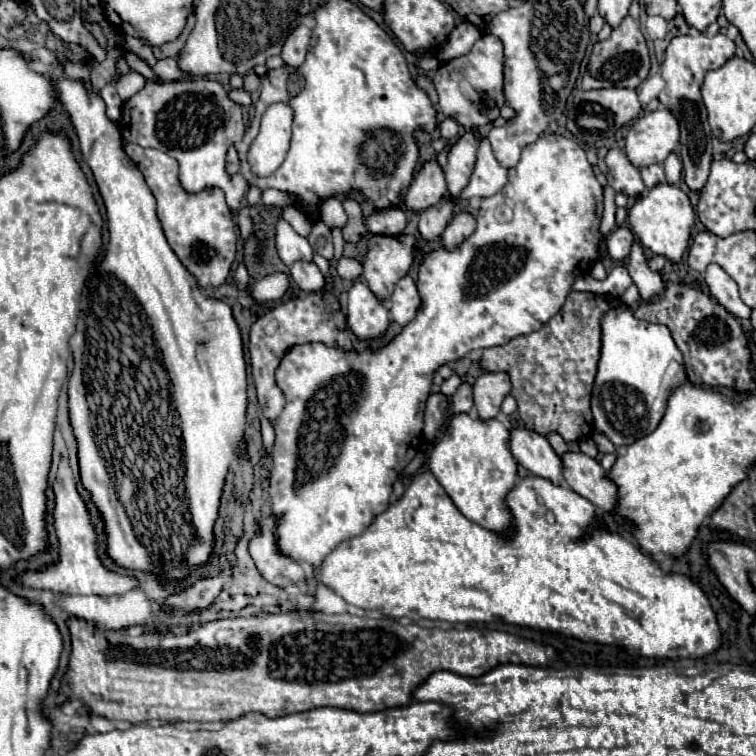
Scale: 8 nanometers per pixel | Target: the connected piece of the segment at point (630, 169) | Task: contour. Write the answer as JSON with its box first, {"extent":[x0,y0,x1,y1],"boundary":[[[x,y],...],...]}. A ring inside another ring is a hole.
{"extent":[605,150,645,198],"boundary":[[[609,150],[609,154],[605,156],[605,164],[609,170],[607,182],[615,192],[625,194],[627,198],[639,198],[645,192],[639,168],[635,168],[621,150]]]}

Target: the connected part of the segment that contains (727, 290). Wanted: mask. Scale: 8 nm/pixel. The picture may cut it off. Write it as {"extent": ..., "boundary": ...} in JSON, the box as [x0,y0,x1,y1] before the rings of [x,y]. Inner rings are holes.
{"extent":[705,264,751,318],"boundary":[[[709,264],[705,270],[705,284],[709,288],[709,294],[723,304],[733,316],[737,318],[749,318],[751,310],[749,306],[745,306],[739,298],[739,290],[737,284],[733,282],[733,278],[717,264]]]}

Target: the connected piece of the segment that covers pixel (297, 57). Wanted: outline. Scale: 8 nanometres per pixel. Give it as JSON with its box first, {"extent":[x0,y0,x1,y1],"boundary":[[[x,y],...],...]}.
{"extent":[281,26,311,66],"boundary":[[[297,26],[297,30],[293,30],[293,34],[289,34],[289,38],[285,40],[281,58],[285,60],[287,66],[301,66],[301,62],[305,60],[307,54],[307,46],[311,40],[311,30],[307,26]]]}

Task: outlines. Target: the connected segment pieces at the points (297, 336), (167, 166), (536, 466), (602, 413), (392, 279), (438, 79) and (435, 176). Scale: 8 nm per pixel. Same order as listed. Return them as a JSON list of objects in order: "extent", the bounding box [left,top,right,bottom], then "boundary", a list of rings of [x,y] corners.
[{"extent":[249,290,353,424],"boundary":[[[325,290],[325,292],[311,292],[305,298],[293,298],[293,300],[281,302],[279,306],[269,310],[265,316],[261,316],[251,326],[249,340],[251,340],[251,346],[249,346],[251,372],[253,372],[255,386],[257,386],[259,408],[261,408],[261,414],[271,424],[275,424],[277,416],[281,414],[281,410],[285,406],[285,396],[283,396],[281,388],[275,382],[275,370],[277,370],[277,366],[281,362],[281,356],[291,346],[307,344],[307,342],[315,342],[317,340],[317,342],[323,342],[325,346],[339,348],[343,352],[353,350],[345,314],[341,312],[341,306],[339,306],[337,298],[329,290]]]},{"extent":[125,144,237,286],"boundary":[[[125,144],[125,152],[143,172],[147,186],[157,200],[157,216],[169,246],[185,268],[197,278],[199,286],[221,286],[231,270],[237,252],[237,234],[229,206],[225,206],[223,190],[203,190],[201,194],[185,194],[177,178],[177,160],[161,150]]]},{"extent":[511,428,561,484],"boundary":[[[513,428],[511,430],[511,452],[515,460],[527,468],[533,476],[547,478],[553,484],[561,484],[561,458],[551,448],[549,440],[533,434],[533,430]]]},{"extent":[591,298,683,446],"boundary":[[[615,298],[613,306],[601,316],[601,356],[591,394],[595,428],[615,446],[633,444],[651,434],[661,422],[667,406],[665,394],[673,388],[661,386],[661,380],[671,360],[683,362],[669,328],[637,320],[625,302]]]},{"extent":[363,236,419,302],"boundary":[[[373,236],[369,240],[369,254],[363,260],[363,280],[369,290],[387,302],[395,284],[409,272],[413,254],[419,244],[413,236]]]},{"extent":[433,34,507,130],"boundary":[[[483,34],[473,50],[465,56],[443,62],[433,74],[435,90],[439,94],[439,110],[461,124],[465,130],[483,128],[499,118],[501,108],[507,104],[503,94],[503,46],[493,34]]]},{"extent":[405,162,447,212],"boundary":[[[425,162],[417,172],[409,192],[405,194],[405,206],[411,212],[423,212],[435,206],[441,198],[447,196],[445,174],[437,162]]]}]

